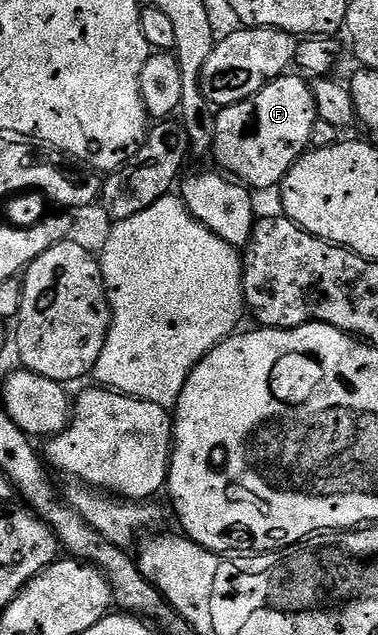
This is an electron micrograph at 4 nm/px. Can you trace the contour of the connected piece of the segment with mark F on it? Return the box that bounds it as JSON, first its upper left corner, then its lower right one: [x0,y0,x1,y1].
[211,75,318,189]

